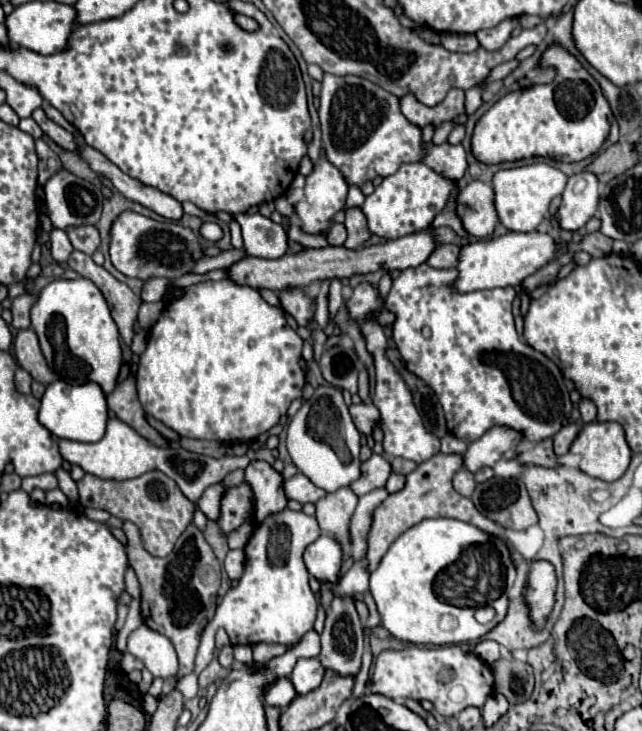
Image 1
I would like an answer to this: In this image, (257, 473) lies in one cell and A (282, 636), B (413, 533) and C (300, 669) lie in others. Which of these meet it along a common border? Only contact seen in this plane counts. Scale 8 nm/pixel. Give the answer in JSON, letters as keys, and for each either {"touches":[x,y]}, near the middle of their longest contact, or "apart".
{"A":{"touches":[271,515]},"B":"apart","C":"apart"}

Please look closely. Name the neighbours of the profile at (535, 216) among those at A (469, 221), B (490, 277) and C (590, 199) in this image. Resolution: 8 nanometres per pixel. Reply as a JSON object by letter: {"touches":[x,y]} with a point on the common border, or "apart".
{"A":{"touches":[494,204]},"B":{"touches":[522,232]},"C":{"touches":[564,186]}}

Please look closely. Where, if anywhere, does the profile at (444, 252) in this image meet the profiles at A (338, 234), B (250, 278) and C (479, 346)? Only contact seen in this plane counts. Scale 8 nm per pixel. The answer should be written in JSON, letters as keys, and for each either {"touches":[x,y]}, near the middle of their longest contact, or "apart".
{"A":"apart","B":{"touches":[430,254]},"C":{"touches":[437,268]}}

